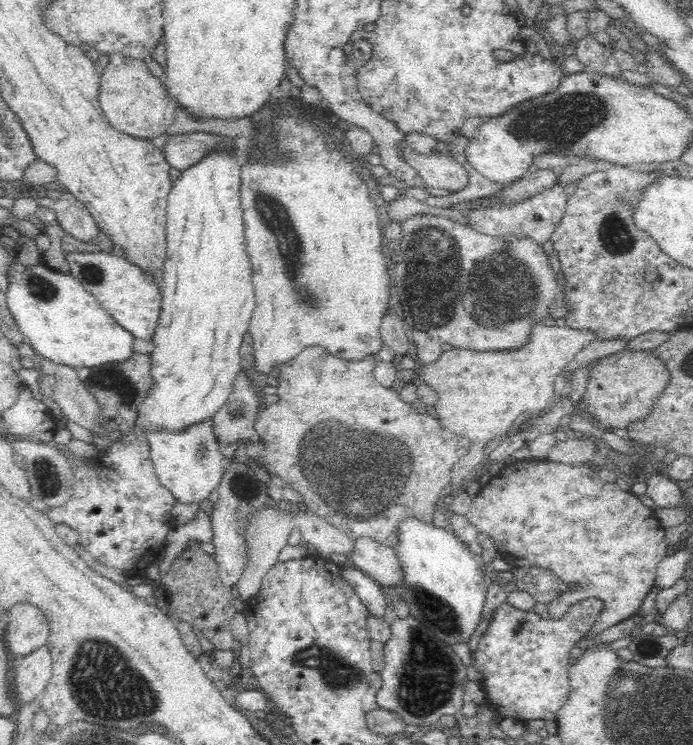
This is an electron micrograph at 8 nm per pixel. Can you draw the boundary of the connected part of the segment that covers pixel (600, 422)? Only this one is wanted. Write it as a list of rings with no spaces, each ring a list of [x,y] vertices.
[[[650,349],[617,351],[600,359],[591,369],[587,389],[580,401],[587,413],[596,419],[596,428],[602,432],[610,432],[611,428],[626,429],[637,420],[652,415],[652,408],[662,396],[671,377],[664,361],[656,357]]]

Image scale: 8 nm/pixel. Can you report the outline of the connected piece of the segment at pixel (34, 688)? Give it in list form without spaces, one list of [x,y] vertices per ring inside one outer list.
[[[46,645],[13,661],[11,694],[16,698],[19,708],[44,692],[52,676],[52,666],[54,661]]]

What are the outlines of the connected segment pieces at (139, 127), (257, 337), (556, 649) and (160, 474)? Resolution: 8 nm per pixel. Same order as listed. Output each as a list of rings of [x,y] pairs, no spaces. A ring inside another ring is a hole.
[[[110,53],[109,62],[101,74],[99,103],[109,123],[118,131],[134,138],[151,139],[164,134],[174,124],[176,105],[165,87],[163,78],[152,76],[143,59],[135,59],[120,53]]]
[[[274,116],[270,119],[272,119],[272,131],[275,134],[276,152],[280,155],[286,154],[286,156],[280,160],[275,160],[275,162],[266,156],[262,160],[250,156],[241,165],[241,189],[239,190],[245,221],[245,244],[253,268],[252,282],[256,301],[256,308],[253,310],[248,329],[249,335],[253,338],[253,358],[255,358],[253,360],[253,370],[257,370],[259,374],[269,375],[274,368],[279,368],[280,364],[284,364],[284,362],[292,361],[292,358],[296,358],[302,350],[306,350],[308,346],[314,346],[314,344],[326,348],[332,356],[346,361],[364,360],[364,358],[373,355],[377,357],[377,353],[384,347],[380,326],[382,318],[386,316],[386,310],[390,308],[388,302],[390,302],[392,277],[387,271],[386,260],[382,254],[383,228],[381,222],[378,221],[376,206],[372,203],[368,193],[372,183],[365,172],[361,174],[356,172],[358,163],[347,146],[343,144],[336,147],[336,144],[327,138],[326,134],[320,131],[312,121],[292,116]],[[294,294],[304,294],[304,302],[296,304]]]
[[[597,598],[578,602],[578,605],[562,617],[545,619],[532,610],[520,610],[506,602],[493,612],[486,632],[480,638],[476,651],[472,652],[471,666],[482,673],[482,685],[486,689],[486,704],[498,715],[518,720],[552,720],[565,706],[570,694],[568,668],[570,668],[570,650],[576,642],[584,640],[592,626],[603,612],[603,603]]]
[[[214,420],[193,425],[184,433],[168,431],[145,431],[145,437],[151,444],[150,456],[156,476],[163,488],[166,488],[173,499],[184,504],[199,504],[214,498],[215,491],[222,481],[224,465],[227,463],[222,455],[223,446],[214,435]]]

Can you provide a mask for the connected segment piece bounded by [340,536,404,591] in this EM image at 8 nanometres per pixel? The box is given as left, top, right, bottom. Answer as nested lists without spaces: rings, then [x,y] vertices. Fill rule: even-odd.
[[[362,536],[354,540],[354,550],[350,555],[350,560],[340,560],[371,576],[385,590],[404,584],[404,571],[393,547]]]

